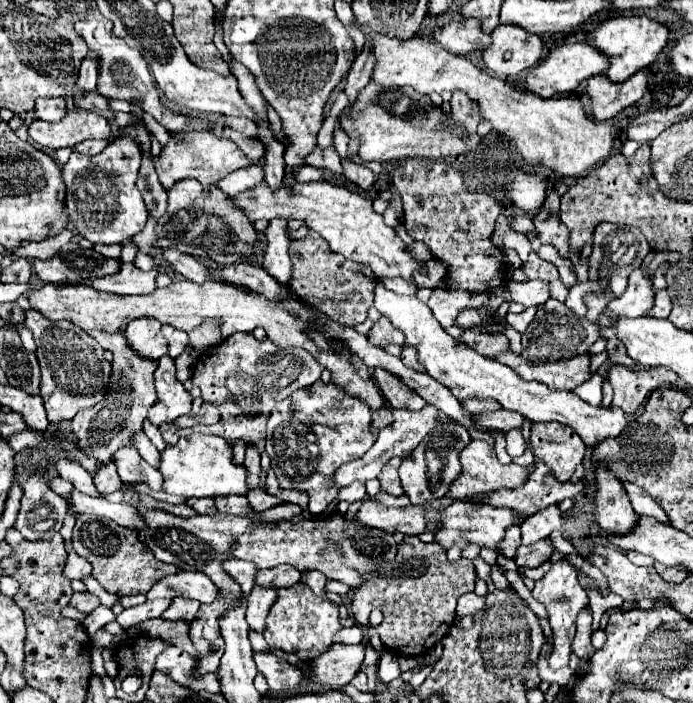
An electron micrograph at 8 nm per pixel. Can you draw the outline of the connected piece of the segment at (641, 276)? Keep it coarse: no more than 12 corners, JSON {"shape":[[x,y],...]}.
{"shape":[[648,271],[630,273],[624,295],[608,309],[616,315],[642,317],[654,307]]}

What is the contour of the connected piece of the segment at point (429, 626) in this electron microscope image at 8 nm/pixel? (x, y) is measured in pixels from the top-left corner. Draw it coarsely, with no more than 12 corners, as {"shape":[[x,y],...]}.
{"shape":[[398,543],[394,563],[366,575],[350,611],[382,645],[424,655],[474,591],[470,559],[438,543]]}

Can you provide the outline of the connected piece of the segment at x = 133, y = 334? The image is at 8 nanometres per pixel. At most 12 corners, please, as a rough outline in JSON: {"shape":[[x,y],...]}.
{"shape":[[140,317],[128,323],[132,349],[150,359],[168,353],[160,321]]}

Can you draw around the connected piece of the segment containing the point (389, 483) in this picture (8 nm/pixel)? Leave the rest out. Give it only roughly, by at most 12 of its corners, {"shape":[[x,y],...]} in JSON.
{"shape":[[400,457],[390,459],[378,475],[380,491],[400,497]]}

